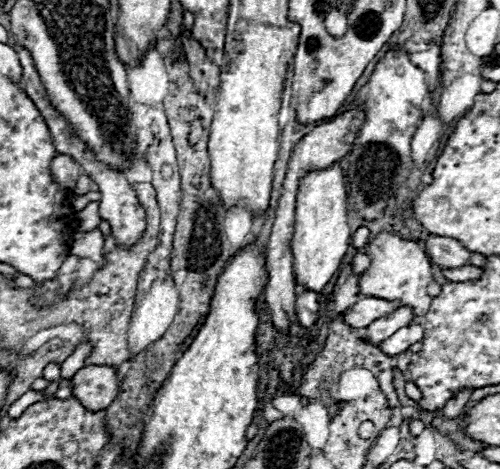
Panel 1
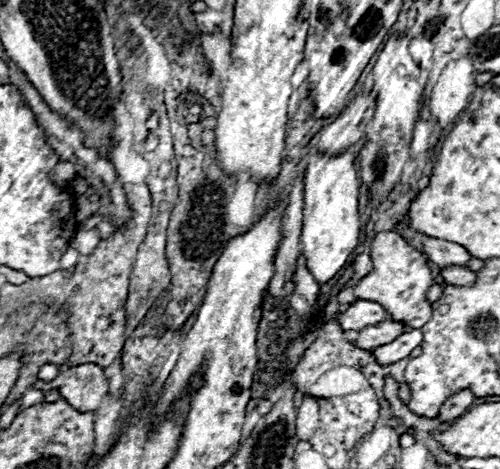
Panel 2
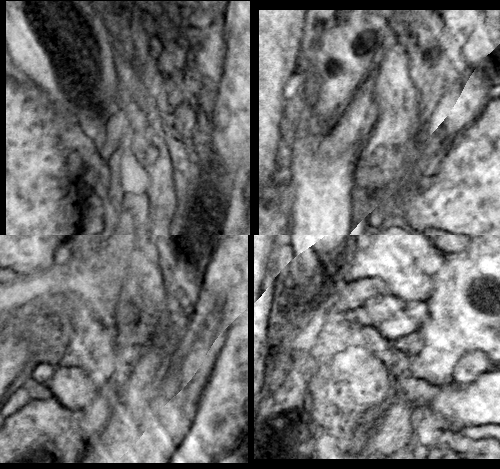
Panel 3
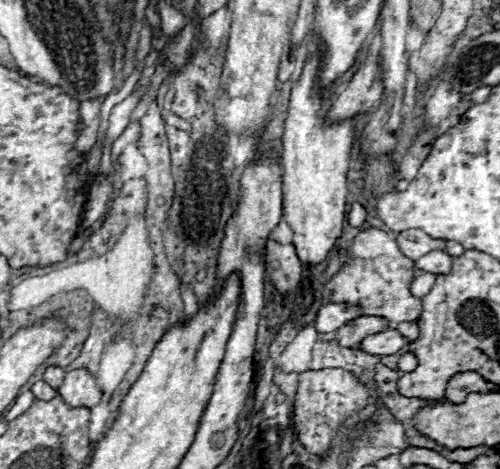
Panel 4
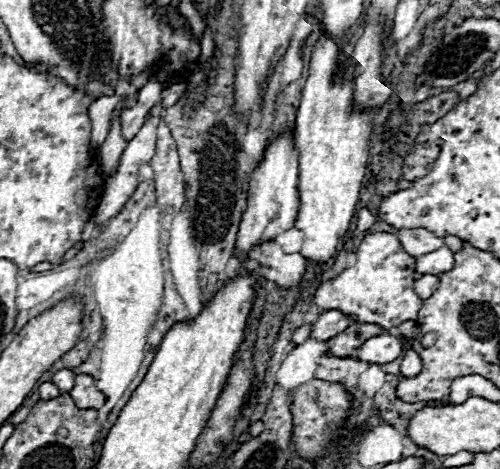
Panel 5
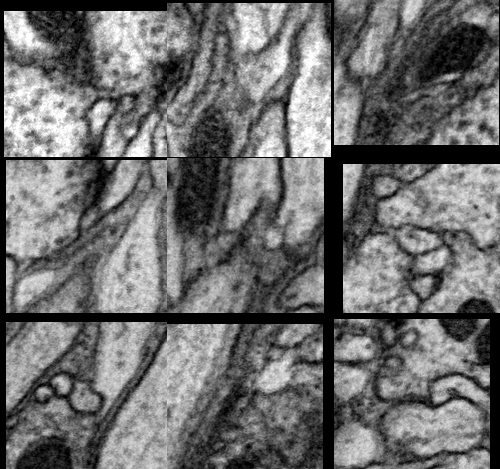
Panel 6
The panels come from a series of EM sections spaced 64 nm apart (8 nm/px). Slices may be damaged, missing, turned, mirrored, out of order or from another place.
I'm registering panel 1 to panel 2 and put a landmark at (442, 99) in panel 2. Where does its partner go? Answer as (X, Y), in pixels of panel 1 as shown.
(441, 105)

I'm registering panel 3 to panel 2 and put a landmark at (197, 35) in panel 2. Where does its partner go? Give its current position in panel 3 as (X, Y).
(189, 50)

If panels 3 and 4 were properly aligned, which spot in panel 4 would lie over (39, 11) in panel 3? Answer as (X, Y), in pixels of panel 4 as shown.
(42, 10)

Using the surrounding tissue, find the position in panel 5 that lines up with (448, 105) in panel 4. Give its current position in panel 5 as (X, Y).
(440, 95)

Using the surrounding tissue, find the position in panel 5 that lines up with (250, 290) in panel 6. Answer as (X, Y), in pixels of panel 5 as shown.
(268, 294)

